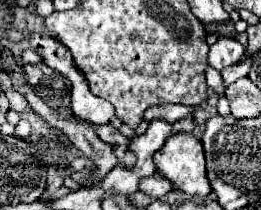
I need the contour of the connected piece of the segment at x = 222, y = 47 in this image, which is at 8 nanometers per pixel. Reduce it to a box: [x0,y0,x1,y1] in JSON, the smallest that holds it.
[207,36,245,70]

